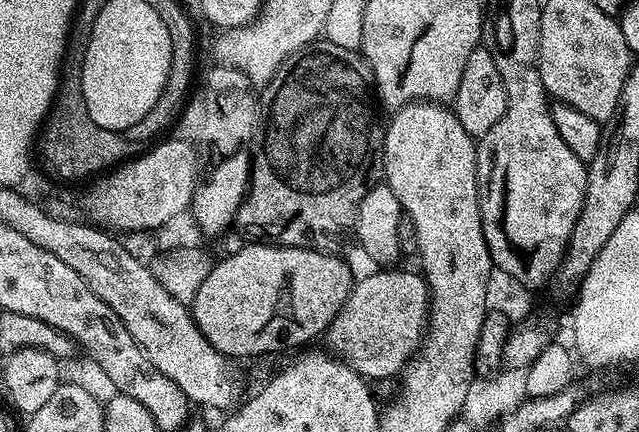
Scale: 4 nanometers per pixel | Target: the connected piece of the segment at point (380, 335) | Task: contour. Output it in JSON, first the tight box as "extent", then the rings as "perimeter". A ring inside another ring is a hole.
{"extent":[325,268,431,380],"perimeter":[[[379,268],[376,269],[379,270],[376,274],[371,274],[360,282],[358,279],[352,285],[351,294],[345,300],[345,304],[325,331],[328,346],[326,349],[368,380],[391,378],[394,374],[396,377],[411,361],[411,355],[419,349],[425,337],[425,327],[429,322],[431,292],[428,279],[419,272],[414,274],[411,270],[395,269],[399,268]]]}

